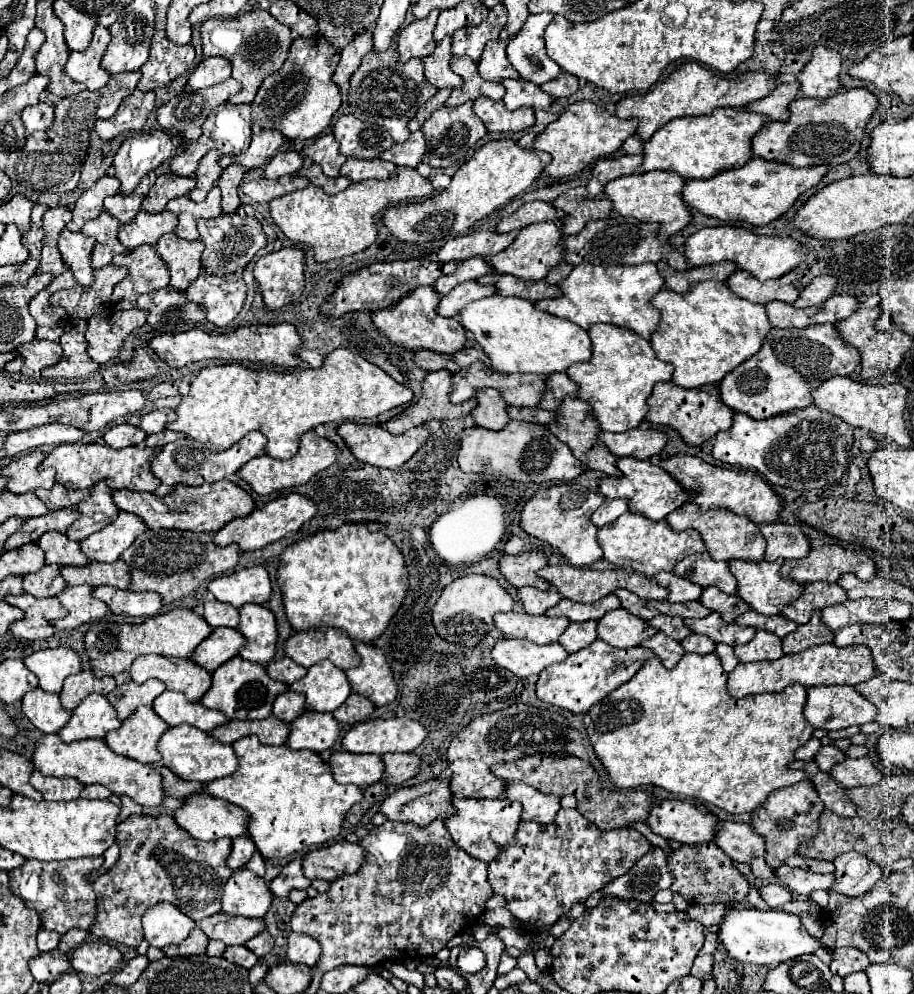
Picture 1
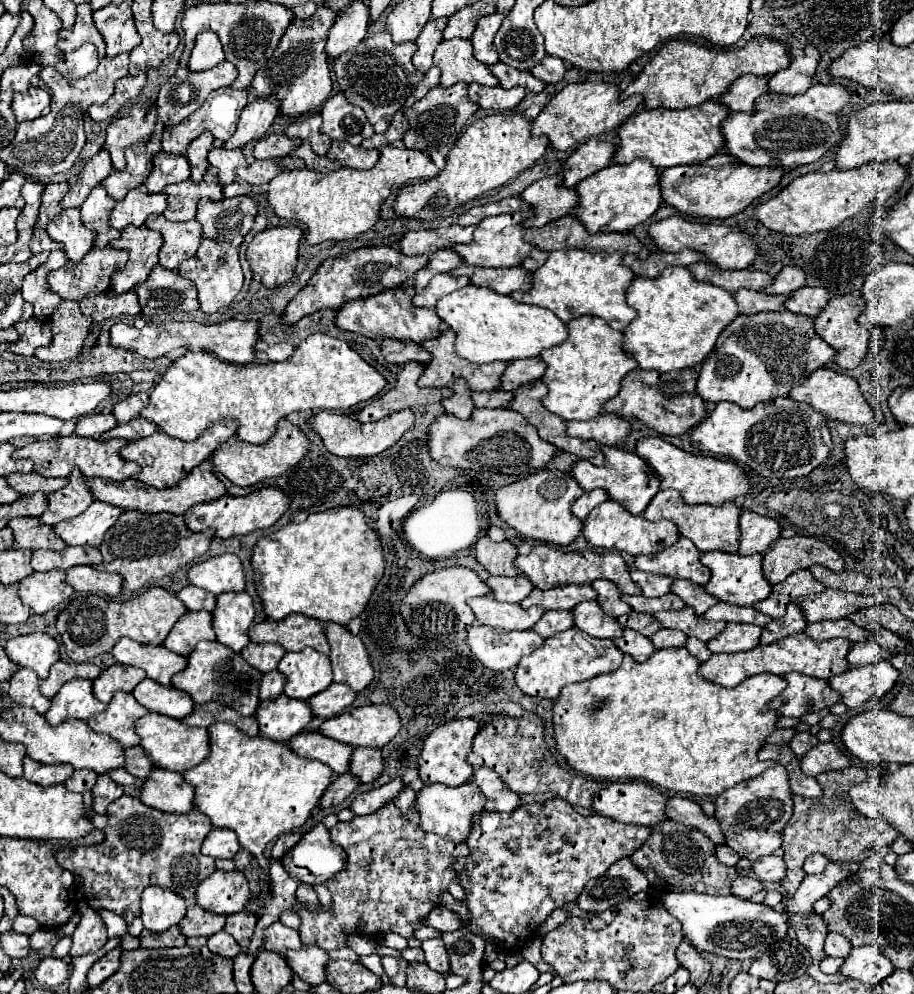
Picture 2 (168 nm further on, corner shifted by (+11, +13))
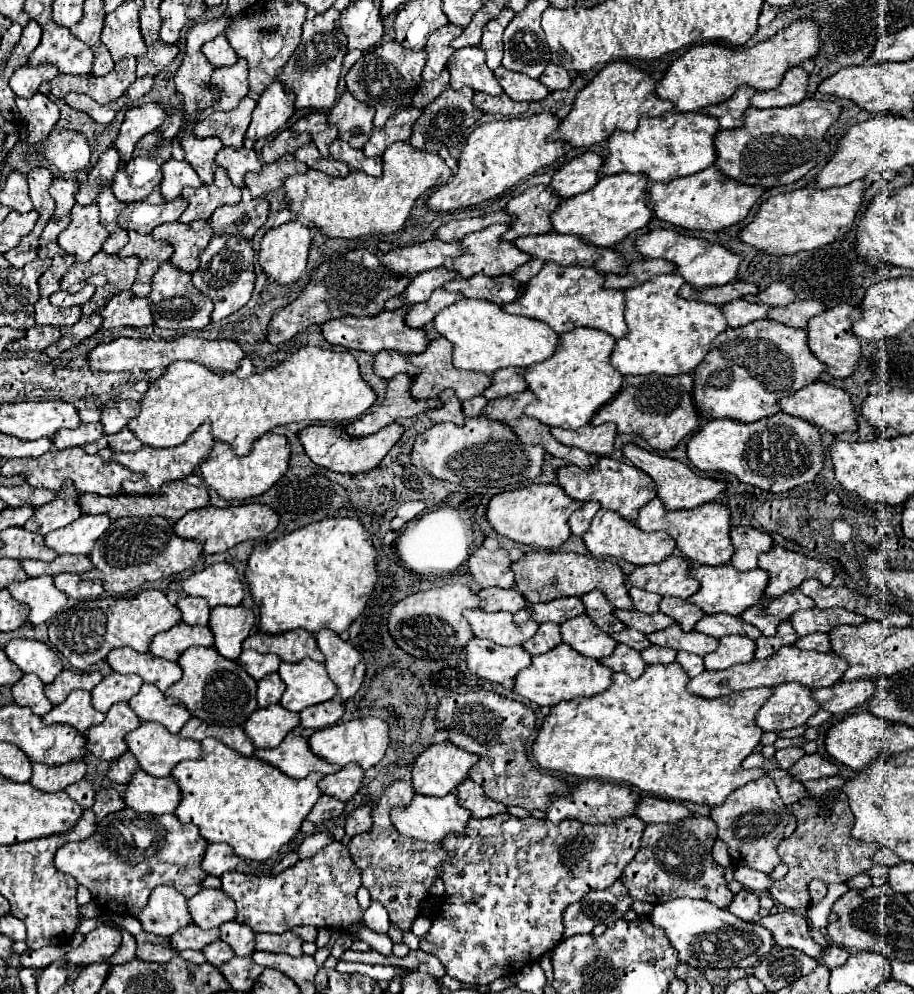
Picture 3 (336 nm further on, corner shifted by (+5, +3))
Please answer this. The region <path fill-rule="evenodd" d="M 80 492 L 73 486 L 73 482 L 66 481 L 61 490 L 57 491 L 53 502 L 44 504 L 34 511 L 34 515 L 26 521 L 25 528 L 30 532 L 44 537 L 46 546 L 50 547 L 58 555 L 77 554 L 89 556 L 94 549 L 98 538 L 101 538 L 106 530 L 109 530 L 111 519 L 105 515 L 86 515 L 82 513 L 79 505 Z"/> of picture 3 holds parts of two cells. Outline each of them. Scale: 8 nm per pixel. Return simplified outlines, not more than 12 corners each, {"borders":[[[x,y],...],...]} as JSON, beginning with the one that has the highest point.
{"borders":[[[66,481],[53,502],[35,509],[26,530],[46,537],[82,516]],[[86,515],[44,537],[58,555],[89,556],[109,530],[105,515]]]}

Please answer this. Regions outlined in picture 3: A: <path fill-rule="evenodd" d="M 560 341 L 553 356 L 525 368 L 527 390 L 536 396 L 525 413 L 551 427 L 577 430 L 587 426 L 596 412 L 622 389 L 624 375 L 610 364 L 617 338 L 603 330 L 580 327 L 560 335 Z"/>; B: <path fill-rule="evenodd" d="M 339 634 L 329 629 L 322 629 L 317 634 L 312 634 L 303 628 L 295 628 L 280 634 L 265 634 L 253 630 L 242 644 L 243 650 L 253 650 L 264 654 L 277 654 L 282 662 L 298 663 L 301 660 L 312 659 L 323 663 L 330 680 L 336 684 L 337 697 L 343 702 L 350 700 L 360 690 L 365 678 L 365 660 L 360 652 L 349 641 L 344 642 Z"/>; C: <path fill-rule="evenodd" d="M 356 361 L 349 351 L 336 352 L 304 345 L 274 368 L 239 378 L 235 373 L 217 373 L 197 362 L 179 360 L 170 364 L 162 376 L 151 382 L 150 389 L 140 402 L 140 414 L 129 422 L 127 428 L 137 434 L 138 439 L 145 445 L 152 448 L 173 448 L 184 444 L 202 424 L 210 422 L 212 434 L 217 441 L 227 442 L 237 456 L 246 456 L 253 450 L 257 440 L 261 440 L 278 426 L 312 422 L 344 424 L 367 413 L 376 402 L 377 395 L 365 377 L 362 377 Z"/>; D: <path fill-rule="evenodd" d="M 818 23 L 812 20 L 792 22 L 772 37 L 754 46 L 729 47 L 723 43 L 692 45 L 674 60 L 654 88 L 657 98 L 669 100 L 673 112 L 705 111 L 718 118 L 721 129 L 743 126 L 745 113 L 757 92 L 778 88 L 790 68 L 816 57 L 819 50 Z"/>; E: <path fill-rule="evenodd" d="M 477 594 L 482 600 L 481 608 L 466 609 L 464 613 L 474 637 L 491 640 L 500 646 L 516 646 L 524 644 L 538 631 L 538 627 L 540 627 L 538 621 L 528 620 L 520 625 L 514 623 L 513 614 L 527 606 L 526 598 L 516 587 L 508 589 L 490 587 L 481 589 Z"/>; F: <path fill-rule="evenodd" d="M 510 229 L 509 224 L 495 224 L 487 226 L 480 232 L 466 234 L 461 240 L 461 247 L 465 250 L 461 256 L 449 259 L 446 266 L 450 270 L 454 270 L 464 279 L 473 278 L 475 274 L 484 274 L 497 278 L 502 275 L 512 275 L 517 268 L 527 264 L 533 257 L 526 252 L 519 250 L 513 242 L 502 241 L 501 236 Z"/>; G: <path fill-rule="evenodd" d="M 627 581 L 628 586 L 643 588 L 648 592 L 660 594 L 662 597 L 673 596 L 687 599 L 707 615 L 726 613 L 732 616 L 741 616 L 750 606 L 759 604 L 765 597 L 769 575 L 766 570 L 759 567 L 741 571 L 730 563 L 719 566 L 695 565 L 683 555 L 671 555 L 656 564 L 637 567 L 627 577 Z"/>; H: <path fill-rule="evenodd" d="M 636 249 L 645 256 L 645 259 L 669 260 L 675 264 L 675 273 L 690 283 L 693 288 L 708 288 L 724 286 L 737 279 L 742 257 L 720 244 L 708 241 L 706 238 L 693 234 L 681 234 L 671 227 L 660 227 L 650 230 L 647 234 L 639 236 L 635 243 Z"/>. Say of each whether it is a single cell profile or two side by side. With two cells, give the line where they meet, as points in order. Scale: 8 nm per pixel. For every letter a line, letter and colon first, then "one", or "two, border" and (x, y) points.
A: one
B: two, border (315, 635), (317, 647), (324, 657), (323, 663)
C: one
D: two, border (757, 91), (748, 83), (744, 83), (727, 99), (720, 103), (708, 105), (704, 110)
E: two, border (480, 608), (491, 612), (507, 610), (512, 615)
F: one
G: two, border (692, 564), (689, 573), (700, 586), (687, 599)
H: one

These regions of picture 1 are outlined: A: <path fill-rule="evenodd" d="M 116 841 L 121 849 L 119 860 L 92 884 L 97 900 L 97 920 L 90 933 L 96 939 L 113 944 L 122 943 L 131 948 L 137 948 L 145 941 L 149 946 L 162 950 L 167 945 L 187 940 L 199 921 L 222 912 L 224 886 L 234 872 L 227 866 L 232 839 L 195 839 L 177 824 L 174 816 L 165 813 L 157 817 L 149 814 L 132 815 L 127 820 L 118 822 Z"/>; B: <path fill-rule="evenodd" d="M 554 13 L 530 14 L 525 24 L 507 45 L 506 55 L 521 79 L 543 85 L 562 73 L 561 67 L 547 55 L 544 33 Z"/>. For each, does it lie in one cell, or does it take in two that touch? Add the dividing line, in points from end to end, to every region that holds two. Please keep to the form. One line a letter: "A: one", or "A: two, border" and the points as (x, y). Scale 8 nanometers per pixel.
A: two, border (197, 924), (171, 902), (156, 902), (141, 917), (141, 929), (144, 940)
B: one

